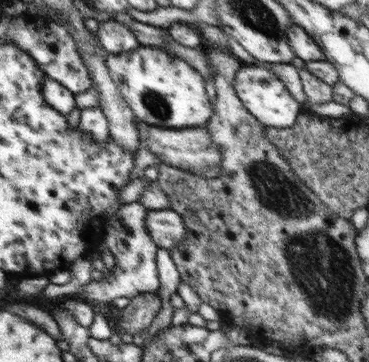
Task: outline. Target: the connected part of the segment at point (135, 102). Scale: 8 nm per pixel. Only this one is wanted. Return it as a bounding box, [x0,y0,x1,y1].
[107,45,213,130]

